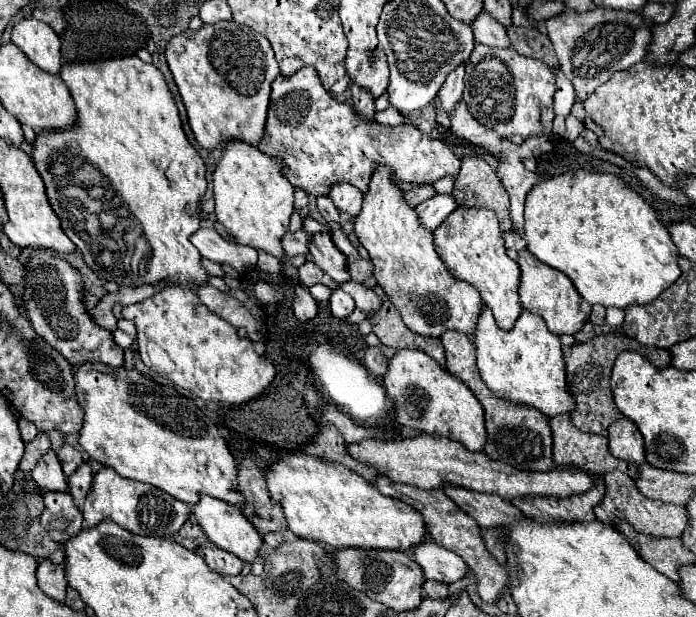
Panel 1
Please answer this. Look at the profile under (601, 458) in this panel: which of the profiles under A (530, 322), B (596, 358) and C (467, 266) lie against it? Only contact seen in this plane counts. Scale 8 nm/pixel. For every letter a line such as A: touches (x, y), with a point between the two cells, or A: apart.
A: touches (558, 413)
B: touches (584, 431)
C: apart

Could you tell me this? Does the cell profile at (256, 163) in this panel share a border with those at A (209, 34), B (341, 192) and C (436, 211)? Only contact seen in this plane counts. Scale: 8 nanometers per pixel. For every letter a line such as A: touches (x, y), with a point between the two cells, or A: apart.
A: touches (240, 139)
B: apart
C: apart

